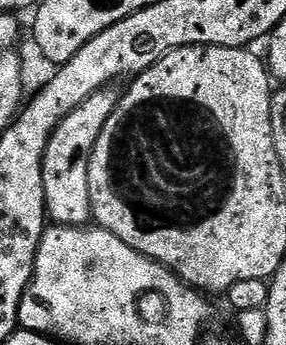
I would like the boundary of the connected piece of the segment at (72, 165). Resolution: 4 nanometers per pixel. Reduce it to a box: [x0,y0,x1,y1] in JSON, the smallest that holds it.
[43,86,118,227]

